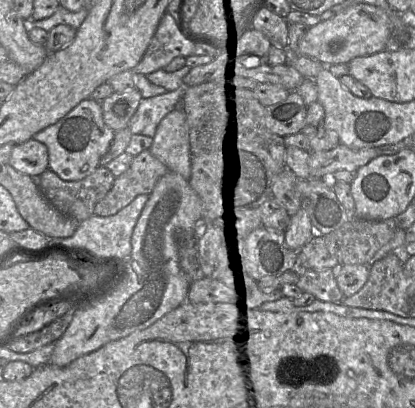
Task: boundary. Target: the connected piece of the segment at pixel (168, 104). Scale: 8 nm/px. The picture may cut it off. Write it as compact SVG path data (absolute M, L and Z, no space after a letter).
M182 84L175 91L140 100L138 108L130 120L129 129L132 134L139 134L153 139L160 121L175 108L180 106L182 90L188 87Z

